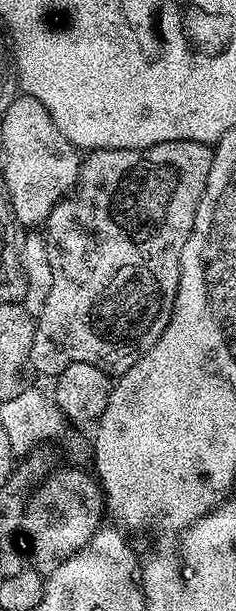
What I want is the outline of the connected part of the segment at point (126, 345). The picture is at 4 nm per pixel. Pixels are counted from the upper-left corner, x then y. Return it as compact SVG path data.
M176 140L156 144L143 150L91 150L82 158L82 170L78 173L78 184L72 193L57 202L44 223L44 237L47 244L48 263L52 266L52 292L44 303L34 323L32 356L30 364L35 375L50 374L56 376L64 372L69 362L76 364L96 364L103 372L111 376L120 376L128 372L138 362L141 355L160 340L164 328L168 328L174 311L174 301L178 295L178 277L180 276L180 258L182 249L194 227L196 208L204 196L208 184L208 172L212 172L214 151L209 145L192 140Z

